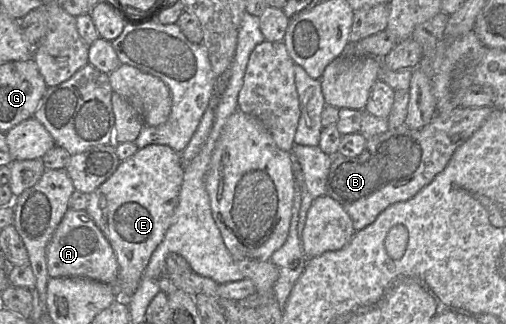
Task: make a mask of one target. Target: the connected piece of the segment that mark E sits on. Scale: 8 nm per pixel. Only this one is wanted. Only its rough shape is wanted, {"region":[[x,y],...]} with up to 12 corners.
{"region":[[151,144],[86,211],[138,288],[171,224],[181,152]]}

